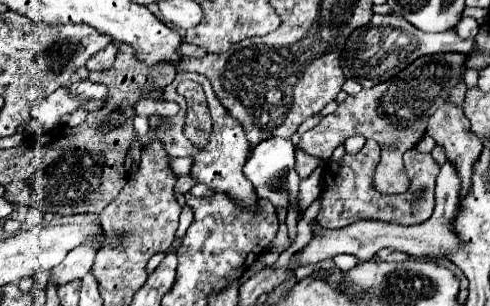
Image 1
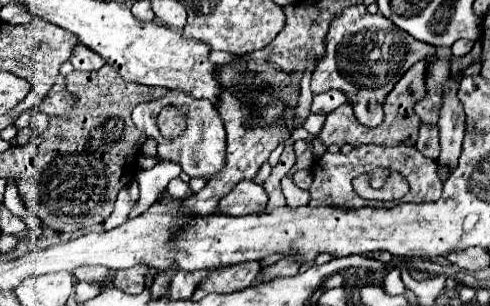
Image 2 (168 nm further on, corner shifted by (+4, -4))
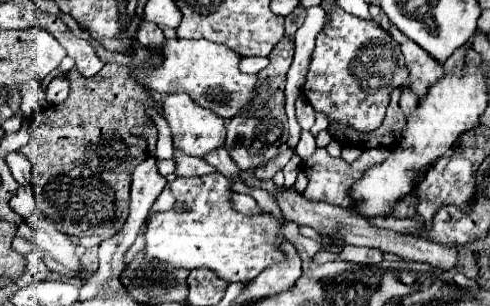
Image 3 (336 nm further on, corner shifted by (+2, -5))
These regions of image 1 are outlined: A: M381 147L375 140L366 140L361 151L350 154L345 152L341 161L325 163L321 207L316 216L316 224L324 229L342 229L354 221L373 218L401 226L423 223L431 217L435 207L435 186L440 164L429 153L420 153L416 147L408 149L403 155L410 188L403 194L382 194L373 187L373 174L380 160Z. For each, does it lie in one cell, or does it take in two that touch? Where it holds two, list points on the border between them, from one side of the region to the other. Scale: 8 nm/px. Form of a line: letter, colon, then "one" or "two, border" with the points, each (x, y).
A: one

